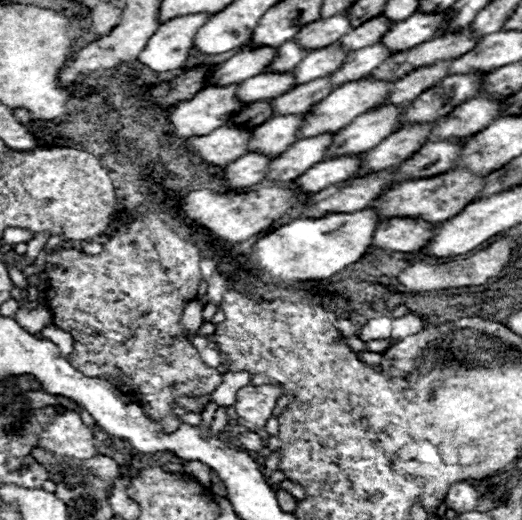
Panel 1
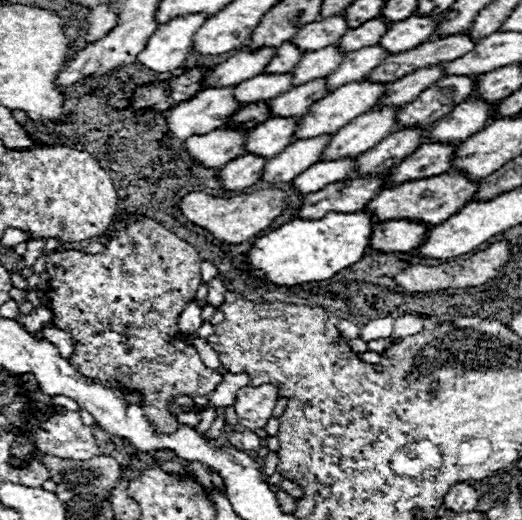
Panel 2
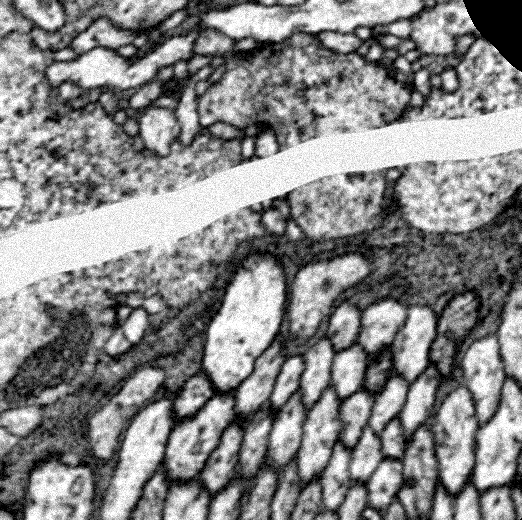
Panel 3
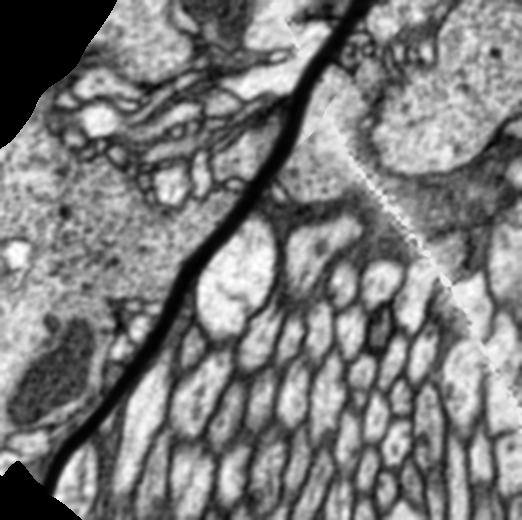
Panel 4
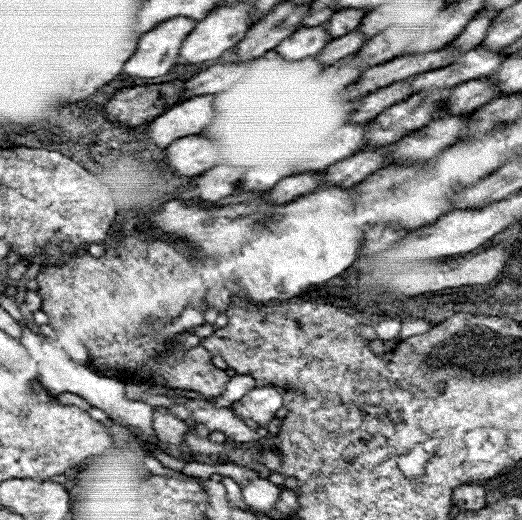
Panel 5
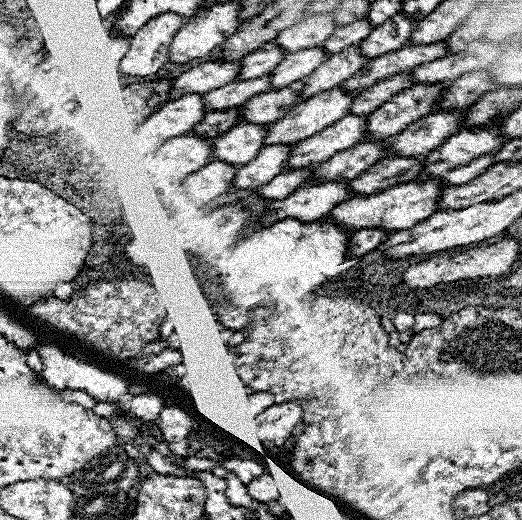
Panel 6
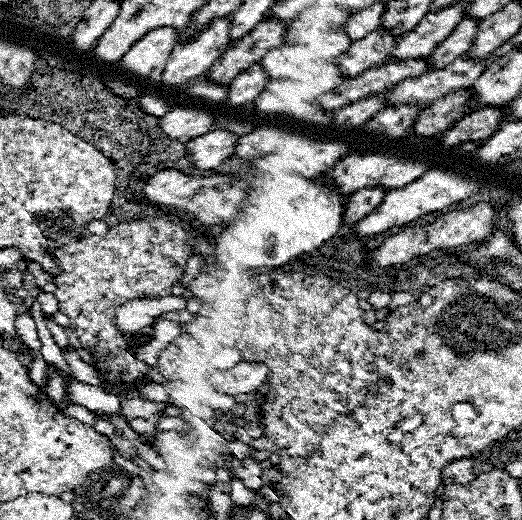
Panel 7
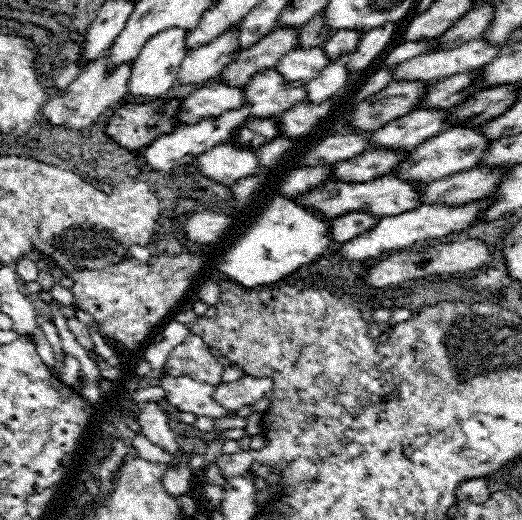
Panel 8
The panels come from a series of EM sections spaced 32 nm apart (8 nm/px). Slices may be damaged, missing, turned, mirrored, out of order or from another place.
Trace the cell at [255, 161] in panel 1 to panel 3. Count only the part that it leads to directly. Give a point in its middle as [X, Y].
[344, 325]

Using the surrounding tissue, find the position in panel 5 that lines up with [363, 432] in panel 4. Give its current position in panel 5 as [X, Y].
[321, 72]

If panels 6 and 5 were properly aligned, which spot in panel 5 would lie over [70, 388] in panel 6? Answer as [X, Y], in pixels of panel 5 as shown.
[67, 391]

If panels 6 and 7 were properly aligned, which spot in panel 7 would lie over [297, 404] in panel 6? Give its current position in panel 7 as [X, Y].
[265, 363]

